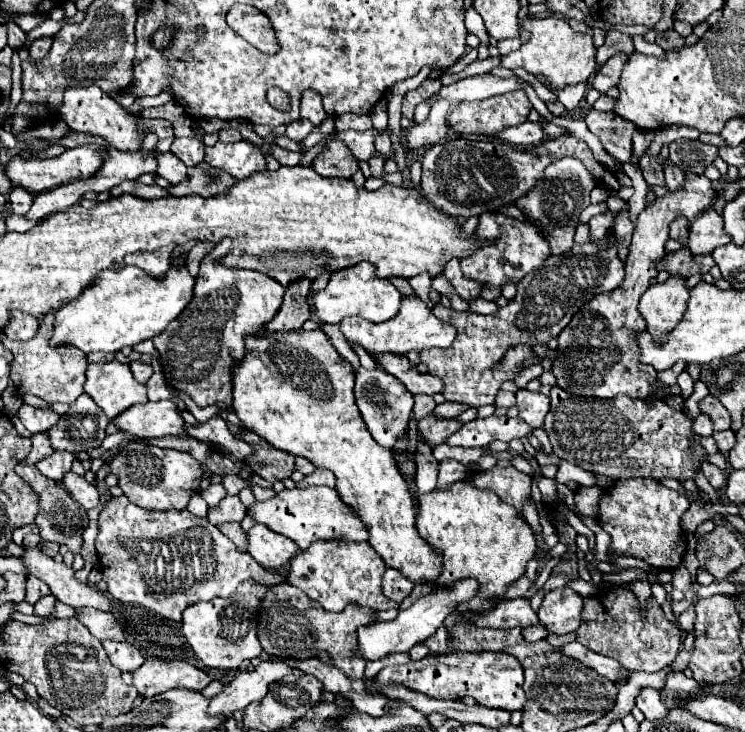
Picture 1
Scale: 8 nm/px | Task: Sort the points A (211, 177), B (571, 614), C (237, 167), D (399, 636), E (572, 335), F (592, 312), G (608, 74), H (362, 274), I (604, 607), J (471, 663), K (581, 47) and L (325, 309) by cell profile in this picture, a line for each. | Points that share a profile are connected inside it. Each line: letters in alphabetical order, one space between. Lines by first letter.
A
B
C
D
E F
G
H L
I
J
K

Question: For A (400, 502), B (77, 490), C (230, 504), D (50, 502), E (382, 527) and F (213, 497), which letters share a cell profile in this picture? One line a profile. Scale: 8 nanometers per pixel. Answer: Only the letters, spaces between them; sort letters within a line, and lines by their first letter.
A E
B
C
D
F

